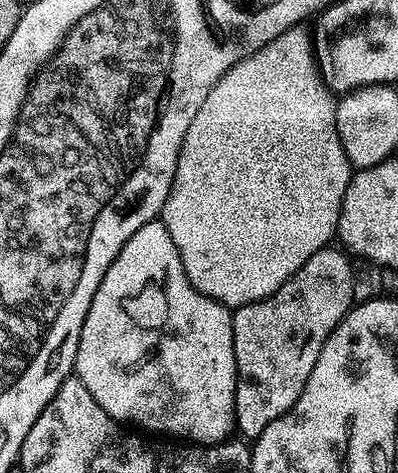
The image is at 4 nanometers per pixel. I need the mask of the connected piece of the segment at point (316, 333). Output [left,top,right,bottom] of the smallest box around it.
[233,246,354,441]

